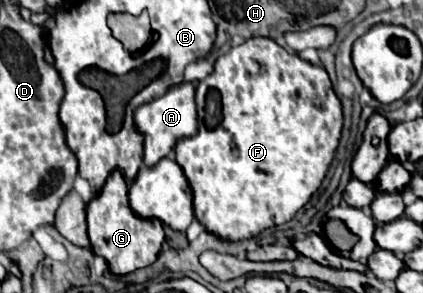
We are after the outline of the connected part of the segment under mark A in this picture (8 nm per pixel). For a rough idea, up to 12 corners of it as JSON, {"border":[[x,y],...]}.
{"border":[[192,83],[136,109],[144,165],[196,135]]}

